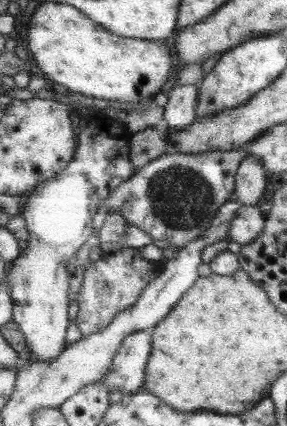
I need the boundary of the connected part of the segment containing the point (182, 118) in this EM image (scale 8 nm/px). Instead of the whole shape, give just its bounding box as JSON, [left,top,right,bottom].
[164,85,199,132]

